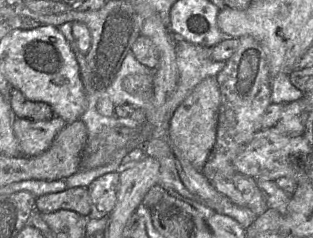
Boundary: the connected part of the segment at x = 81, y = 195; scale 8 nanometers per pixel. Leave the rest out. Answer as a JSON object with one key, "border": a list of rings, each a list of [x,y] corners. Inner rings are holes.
{"border":[[[87,187],[67,188],[62,192],[36,197],[35,209],[40,213],[71,210],[88,218],[91,211],[91,199]]]}

